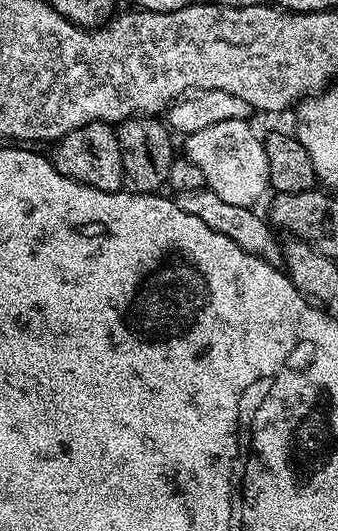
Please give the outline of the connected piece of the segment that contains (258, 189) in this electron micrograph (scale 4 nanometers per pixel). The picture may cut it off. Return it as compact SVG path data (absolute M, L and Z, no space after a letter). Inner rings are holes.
M240 119L239 121L219 121L219 123L211 125L210 128L199 129L197 133L186 136L183 141L183 143L185 143L185 151L183 151L184 156L189 160L194 161L195 165L202 170L206 188L215 193L217 197L222 198L223 201L230 202L231 205L243 205L244 207L256 206L256 202L264 195L265 191L268 192L268 189L270 188L270 174L268 172L265 144L259 135L257 137L250 125L251 123L244 119Z

